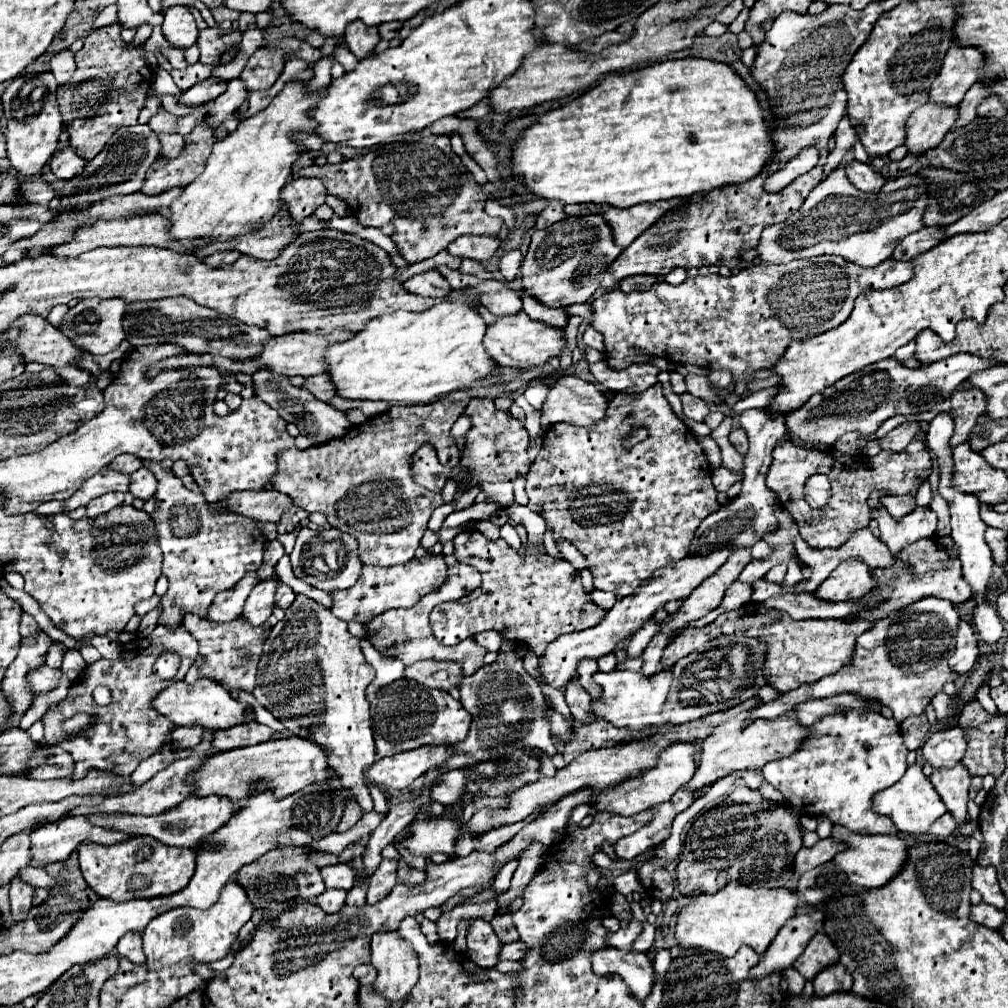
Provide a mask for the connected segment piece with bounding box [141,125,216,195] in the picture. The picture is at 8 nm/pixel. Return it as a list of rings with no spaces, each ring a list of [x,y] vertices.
[[[197,125],[189,135],[185,136],[185,148],[181,153],[184,155],[180,154],[177,159],[169,159],[169,161],[157,159],[157,161],[151,165],[151,169],[149,169],[147,179],[145,179],[145,185],[143,185],[141,191],[143,191],[145,195],[157,195],[157,193],[169,191],[169,189],[173,189],[173,187],[185,187],[185,185],[189,185],[189,183],[205,169],[205,163],[214,145],[211,140],[212,137],[216,138],[213,135],[212,129]]]

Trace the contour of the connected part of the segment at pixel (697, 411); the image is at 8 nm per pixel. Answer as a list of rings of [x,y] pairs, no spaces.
[[[683,393],[681,395],[681,403],[683,403],[683,413],[693,419],[693,421],[703,421],[705,415],[709,413],[709,407],[703,399],[691,395],[691,393]]]

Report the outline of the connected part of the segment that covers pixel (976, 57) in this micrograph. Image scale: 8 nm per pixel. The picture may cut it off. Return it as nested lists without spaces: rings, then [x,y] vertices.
[[[951,45],[951,49],[945,55],[943,67],[933,81],[933,87],[929,91],[929,101],[937,105],[953,105],[957,107],[969,87],[977,83],[977,71],[983,69],[983,53],[975,47],[957,47]]]

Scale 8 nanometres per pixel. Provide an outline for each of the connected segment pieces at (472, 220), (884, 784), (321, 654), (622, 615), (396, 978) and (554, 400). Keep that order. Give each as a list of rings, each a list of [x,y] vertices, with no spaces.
[[[425,133],[425,135],[421,135],[419,141],[399,141],[399,143],[381,145],[381,147],[371,149],[365,155],[347,159],[337,165],[305,167],[299,173],[293,173],[293,177],[321,179],[327,193],[343,199],[351,207],[353,215],[359,219],[361,225],[389,231],[389,237],[393,239],[393,243],[399,249],[399,253],[403,255],[403,259],[409,265],[413,265],[413,263],[419,263],[419,261],[425,261],[425,259],[437,255],[439,251],[443,251],[449,245],[449,241],[457,239],[459,235],[467,235],[467,233],[497,235],[503,225],[503,219],[489,217],[485,213],[487,197],[485,197],[481,185],[475,183],[473,175],[463,165],[455,167],[453,159],[457,159],[457,155],[453,153],[447,135]]]
[[[849,709],[849,711],[839,711],[821,717],[821,721],[813,723],[809,727],[809,741],[801,743],[801,749],[793,753],[793,757],[781,759],[781,761],[771,761],[763,767],[763,775],[767,783],[771,783],[777,791],[781,791],[787,799],[789,809],[801,815],[827,815],[835,825],[843,825],[851,831],[871,831],[871,833],[885,833],[885,835],[895,835],[897,827],[889,817],[877,815],[871,809],[871,797],[897,783],[905,769],[907,769],[907,747],[899,739],[900,725],[895,719],[885,719],[881,713],[873,713],[871,709]]]
[[[297,595],[293,605],[285,611],[285,619],[273,627],[269,639],[263,645],[257,685],[253,689],[255,699],[267,711],[271,711],[293,735],[305,737],[321,745],[321,749],[325,749],[329,767],[337,771],[343,787],[353,791],[357,803],[365,813],[373,811],[373,799],[369,795],[369,787],[365,781],[365,769],[369,769],[369,765],[373,765],[375,761],[369,701],[365,699],[365,689],[373,679],[375,679],[375,669],[365,661],[359,639],[347,631],[347,623],[337,619],[329,609],[321,607],[313,599],[307,599],[305,595]]]
[[[723,549],[721,553],[711,553],[709,557],[685,557],[673,565],[667,565],[665,569],[657,569],[657,573],[653,573],[649,583],[641,585],[641,589],[635,589],[633,595],[617,601],[615,607],[603,617],[603,621],[599,625],[595,625],[593,629],[579,631],[579,633],[561,635],[559,639],[551,641],[545,649],[545,657],[539,659],[539,673],[541,673],[543,681],[555,689],[563,689],[565,683],[571,677],[575,677],[575,667],[581,659],[585,659],[585,657],[587,659],[599,659],[601,655],[613,653],[617,647],[623,649],[625,643],[629,641],[629,637],[635,631],[639,631],[643,627],[643,623],[647,623],[649,617],[659,607],[663,607],[667,601],[689,597],[689,593],[699,583],[703,583],[709,575],[713,575],[727,561],[729,553],[733,553],[733,549]]]
[[[379,929],[371,937],[373,967],[379,971],[375,991],[391,1003],[401,1001],[419,979],[419,961],[415,949],[399,937],[397,931]]]
[[[563,375],[541,405],[541,425],[547,429],[555,423],[589,427],[605,417],[607,399],[597,385],[575,375]]]

